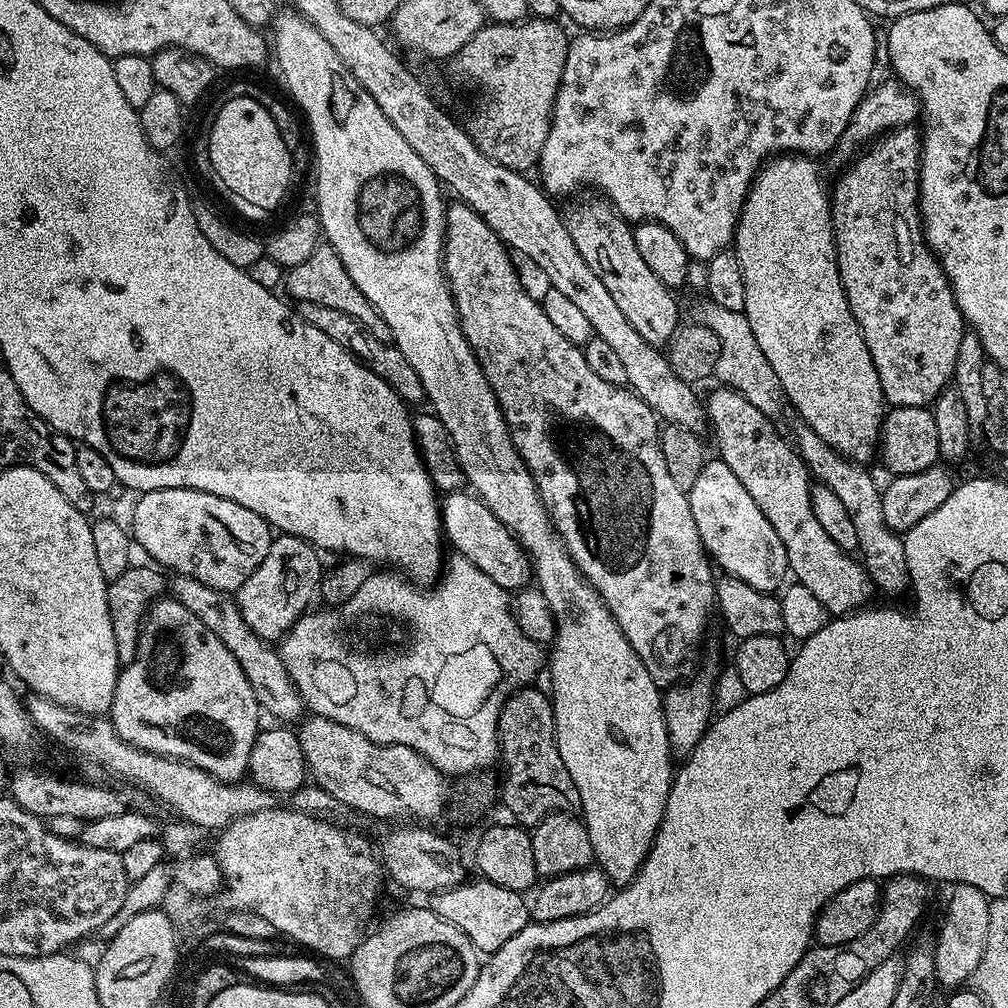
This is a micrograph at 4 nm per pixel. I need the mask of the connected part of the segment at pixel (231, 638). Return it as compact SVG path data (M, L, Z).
M178 574L172 580L170 582L171 595L180 605L186 606L234 654L235 660L241 666L251 688L254 690L255 697L258 698L261 709L267 715L269 713L280 719L277 721L297 721L303 715L301 713L302 710L304 711L303 697L293 686L292 679L285 668L285 664L281 662L279 653L269 643L258 639L249 630L235 603L228 600L228 603L225 604L227 600L225 593L213 590L212 587L198 582L192 576Z

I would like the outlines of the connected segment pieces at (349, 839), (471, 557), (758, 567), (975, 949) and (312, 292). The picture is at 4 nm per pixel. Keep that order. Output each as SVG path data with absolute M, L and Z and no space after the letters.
M273 806L271 808L263 808L254 814L246 814L240 816L232 824L228 824L219 833L220 836L216 840L216 849L214 855L216 862L220 867L220 873L224 876L223 887L228 888L228 905L229 909L240 909L242 911L253 911L259 917L266 918L267 922L276 927L277 933L285 934L292 940L297 940L309 953L315 954L317 957L325 958L329 956L332 960L347 961L352 955L352 951L360 945L360 941L366 935L366 929L369 927L368 919L372 916L372 911L376 908L376 899L380 896L380 876L382 877L382 865L378 859L377 853L359 836L356 832L347 832L344 828L335 828L333 821L328 818L317 818L298 812L291 806L279 808Z
M469 491L449 492L443 497L440 504L440 518L442 521L442 532L453 544L455 555L466 558L466 562L474 562L486 578L498 582L506 590L519 590L529 587L533 579L532 561L528 559L520 541L513 536L498 518L482 503L479 496Z
M713 458L713 460L709 459L705 462L698 478L687 490L687 494L688 499L693 502L740 500L729 512L721 514L720 528L714 529L712 532L712 540L716 543L717 550L720 551L720 564L724 567L725 573L736 576L750 586L765 590L779 589L785 583L784 576L789 575L789 570L782 538L778 538L774 526L770 526L770 522L766 522L766 514L762 514L762 510L758 510L755 502L748 499L746 486L742 486L742 482L738 482L734 470L730 470L730 466L726 466L724 460Z
M957 884L951 889L948 909L944 912L944 921L940 924L940 933L934 939L936 949L936 982L941 989L956 990L963 982L971 981L978 962L982 962L984 951L988 948L988 935L994 923L989 897L978 890L978 886Z
M320 243L306 258L306 262L302 262L302 266L287 269L282 284L285 289L288 287L289 294L294 298L293 301L314 302L318 306L330 306L330 310L342 310L342 314L350 314L350 318L362 322L362 326L366 326L366 330L370 330L370 334L374 334L378 342L392 343L390 326L386 326L378 310L374 310L374 306L366 298L366 294L362 294L362 290L354 286L354 278L350 278L342 258L338 258L331 244Z

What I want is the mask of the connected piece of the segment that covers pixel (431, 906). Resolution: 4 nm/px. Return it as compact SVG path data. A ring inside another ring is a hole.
M483 878L469 879L467 882L447 888L441 892L433 892L427 897L426 907L438 918L450 922L450 926L458 926L466 938L481 954L497 952L514 934L518 934L530 923L528 901L523 895L506 886L498 886Z

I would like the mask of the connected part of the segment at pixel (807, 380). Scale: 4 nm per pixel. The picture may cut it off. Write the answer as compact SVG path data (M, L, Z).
M781 154L765 163L752 181L752 189L740 212L740 221L736 227L736 238L734 251L742 266L742 282L746 282L746 306L744 317L750 322L750 330L754 330L754 338L758 338L758 346L762 354L766 354L766 362L774 370L774 374L780 383L780 391L783 399L788 400L796 407L796 412L801 416L803 423L818 438L822 438L831 448L841 452L857 464L867 465L871 456L875 457L878 452L878 441L880 438L880 425L884 422L886 415L886 401L882 394L882 382L878 382L878 370L874 370L874 362L870 358L870 350L866 350L866 342L860 333L858 322L848 305L848 299L844 293L844 287L840 281L840 271L836 261L836 233L832 230L832 205L830 203L829 189L824 189L820 181L820 168L817 161L811 156L803 154Z

